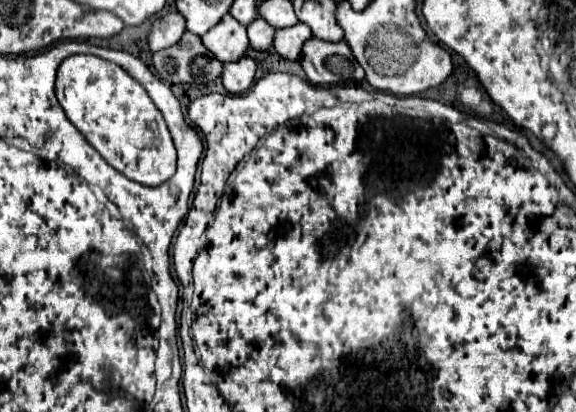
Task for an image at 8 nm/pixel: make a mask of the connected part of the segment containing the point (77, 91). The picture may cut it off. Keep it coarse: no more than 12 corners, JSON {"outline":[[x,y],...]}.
{"outline":[[66,59],[56,95],[128,179],[176,171],[162,113],[122,67]]}

